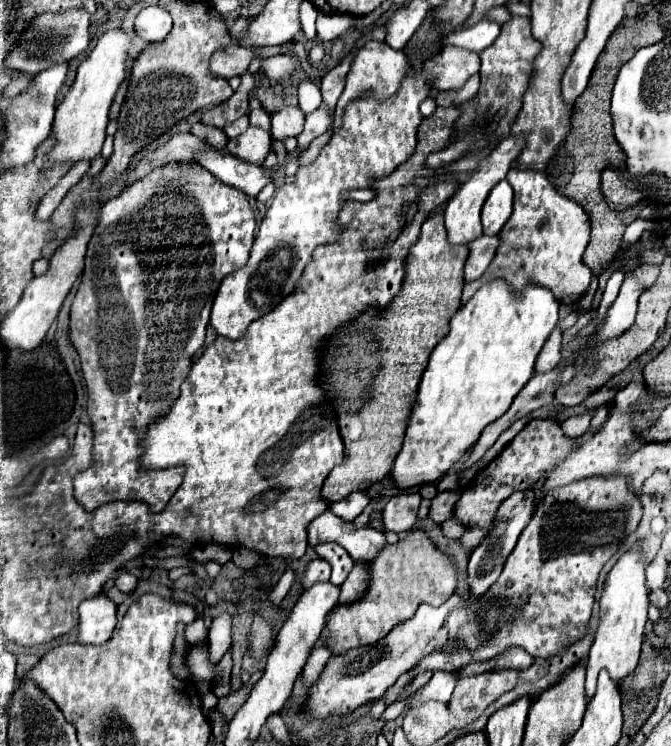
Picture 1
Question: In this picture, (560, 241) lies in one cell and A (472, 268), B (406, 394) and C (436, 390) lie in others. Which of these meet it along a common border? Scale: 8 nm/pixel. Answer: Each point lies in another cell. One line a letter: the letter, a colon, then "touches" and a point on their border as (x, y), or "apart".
A: touches (489, 264)
B: touches (461, 293)
C: touches (513, 290)

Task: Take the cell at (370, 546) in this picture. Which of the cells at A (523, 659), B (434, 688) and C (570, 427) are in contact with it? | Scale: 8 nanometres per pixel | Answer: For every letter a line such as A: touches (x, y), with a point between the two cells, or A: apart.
A: apart
B: apart
C: apart

